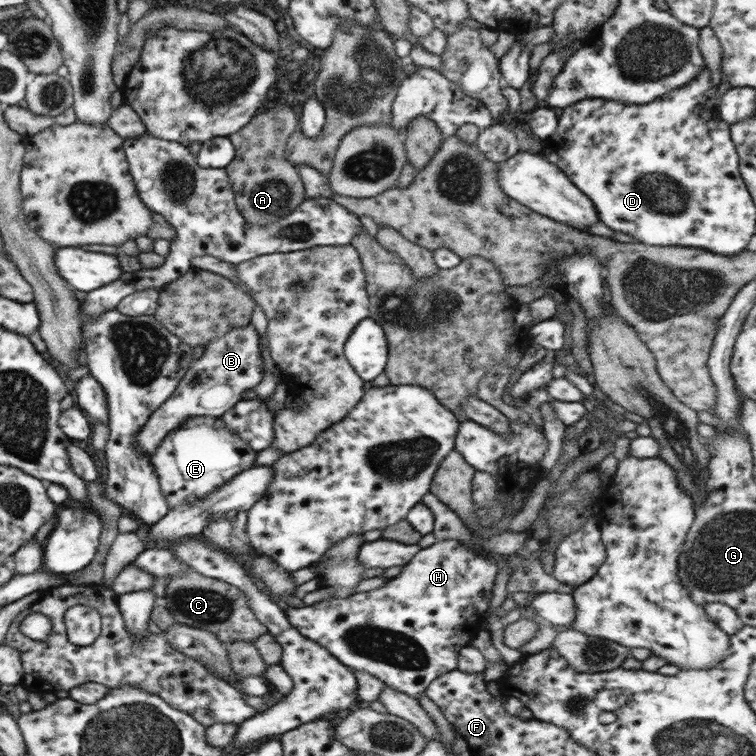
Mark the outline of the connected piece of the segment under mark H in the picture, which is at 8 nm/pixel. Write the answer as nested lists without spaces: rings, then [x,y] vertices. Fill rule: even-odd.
[[[455,540],[437,541],[434,545],[427,548],[420,549],[402,568],[402,571],[393,579],[387,579],[383,586],[370,590],[370,592],[358,592],[358,594],[351,594],[346,598],[334,597],[321,602],[316,602],[312,606],[304,606],[303,608],[292,608],[284,611],[290,624],[296,628],[304,637],[317,642],[326,647],[328,652],[335,656],[344,666],[358,671],[364,671],[368,674],[377,676],[384,684],[403,692],[405,695],[412,696],[418,699],[418,696],[425,694],[426,687],[439,676],[444,673],[456,670],[456,663],[458,662],[458,653],[463,646],[471,644],[472,639],[476,638],[476,634],[482,628],[482,621],[484,620],[484,613],[488,610],[491,599],[493,598],[494,580],[498,576],[501,565],[499,565],[501,557],[495,555],[494,557],[486,557],[478,551],[467,546],[462,545],[461,542]]]

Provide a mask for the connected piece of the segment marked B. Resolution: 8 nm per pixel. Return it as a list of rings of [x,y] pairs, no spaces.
[[[252,324],[234,328],[222,336],[216,336],[206,344],[200,358],[186,370],[180,384],[148,418],[144,428],[140,428],[136,436],[136,447],[150,453],[166,440],[166,436],[182,426],[188,417],[208,416],[221,417],[234,407],[244,396],[244,391],[256,388],[264,377],[264,363],[260,352],[260,337],[258,330]]]

